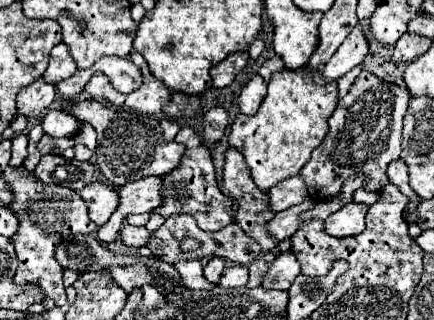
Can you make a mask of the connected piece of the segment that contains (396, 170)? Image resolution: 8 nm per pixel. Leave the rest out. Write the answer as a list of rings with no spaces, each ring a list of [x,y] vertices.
[[[401,158],[389,164],[389,168],[387,168],[387,176],[389,176],[389,180],[391,180],[391,182],[395,182],[395,184],[399,186],[399,190],[401,190],[407,198],[413,198],[413,196],[415,196],[415,192],[413,192],[413,190],[411,190],[411,186],[409,186],[407,166],[405,166],[405,162],[403,162]]]

